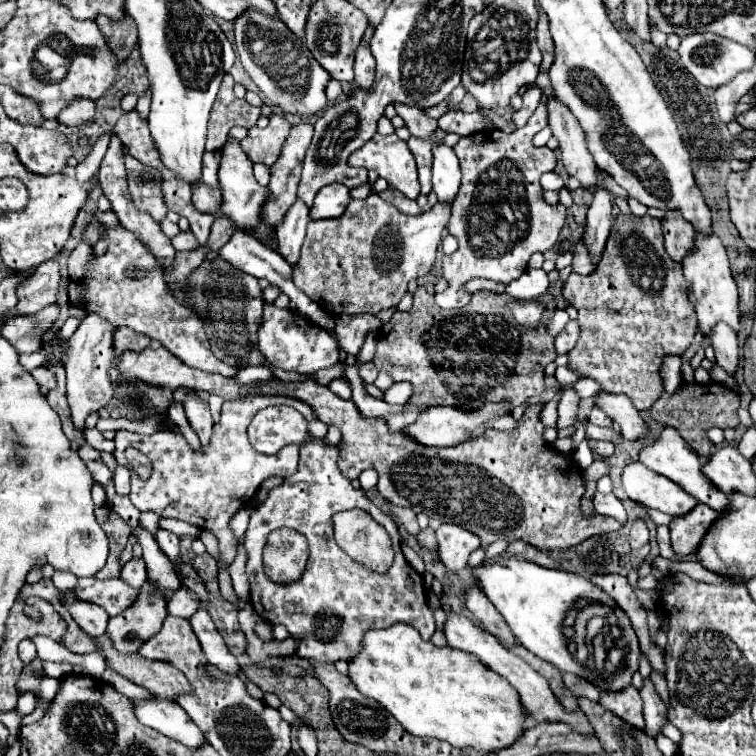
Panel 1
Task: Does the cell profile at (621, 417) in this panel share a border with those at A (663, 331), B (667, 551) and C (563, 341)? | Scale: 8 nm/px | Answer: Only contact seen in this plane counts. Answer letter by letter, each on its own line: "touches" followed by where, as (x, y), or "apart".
A: touches (627, 397)
B: apart
C: apart

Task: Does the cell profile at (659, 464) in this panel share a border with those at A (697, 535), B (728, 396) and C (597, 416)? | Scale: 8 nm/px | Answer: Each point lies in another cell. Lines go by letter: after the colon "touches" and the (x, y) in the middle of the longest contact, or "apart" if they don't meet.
A: touches (709, 506)
B: touches (686, 441)
C: apart

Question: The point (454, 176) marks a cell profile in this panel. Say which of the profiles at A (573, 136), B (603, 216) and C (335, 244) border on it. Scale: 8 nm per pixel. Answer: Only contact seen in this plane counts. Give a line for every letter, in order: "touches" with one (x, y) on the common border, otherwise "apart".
A: apart
B: apart
C: touches (443, 204)

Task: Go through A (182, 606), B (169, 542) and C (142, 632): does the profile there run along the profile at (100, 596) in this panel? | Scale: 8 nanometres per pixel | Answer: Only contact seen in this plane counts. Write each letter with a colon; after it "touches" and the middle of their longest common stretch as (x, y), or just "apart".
A: apart
B: apart
C: touches (130, 605)

